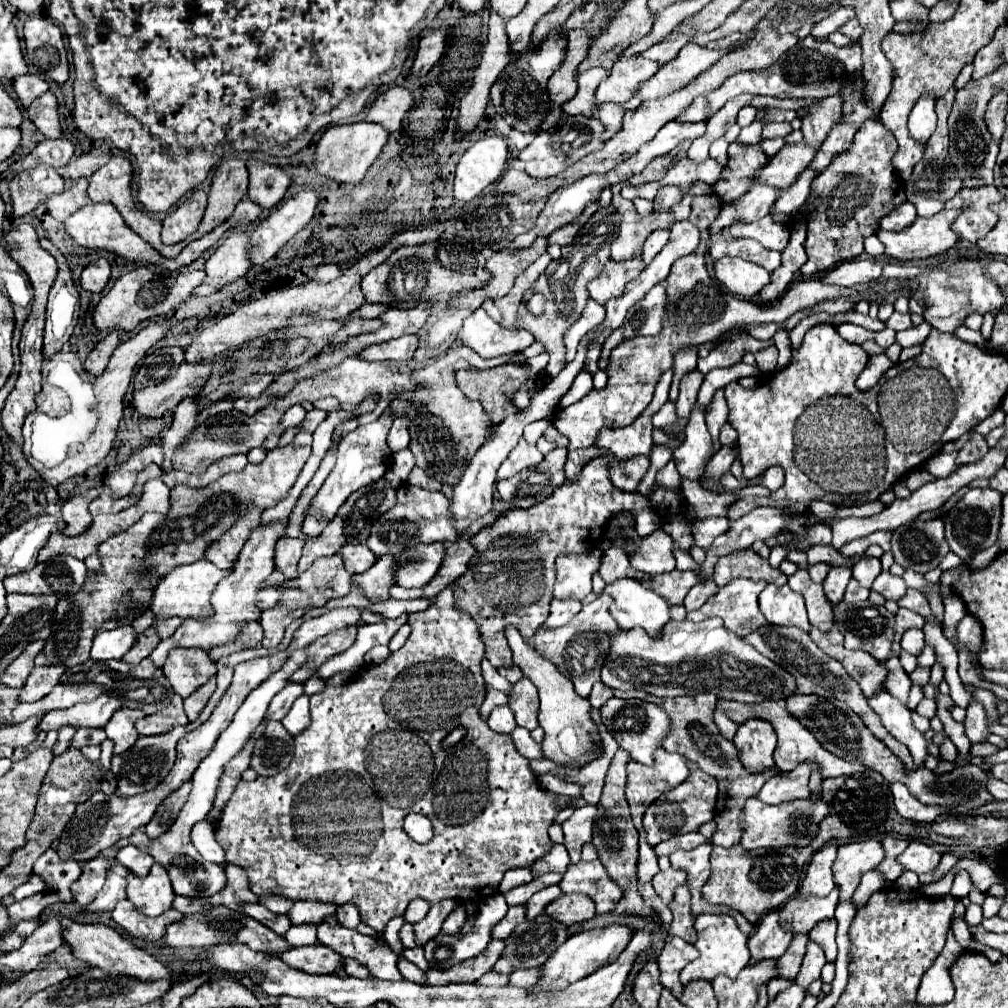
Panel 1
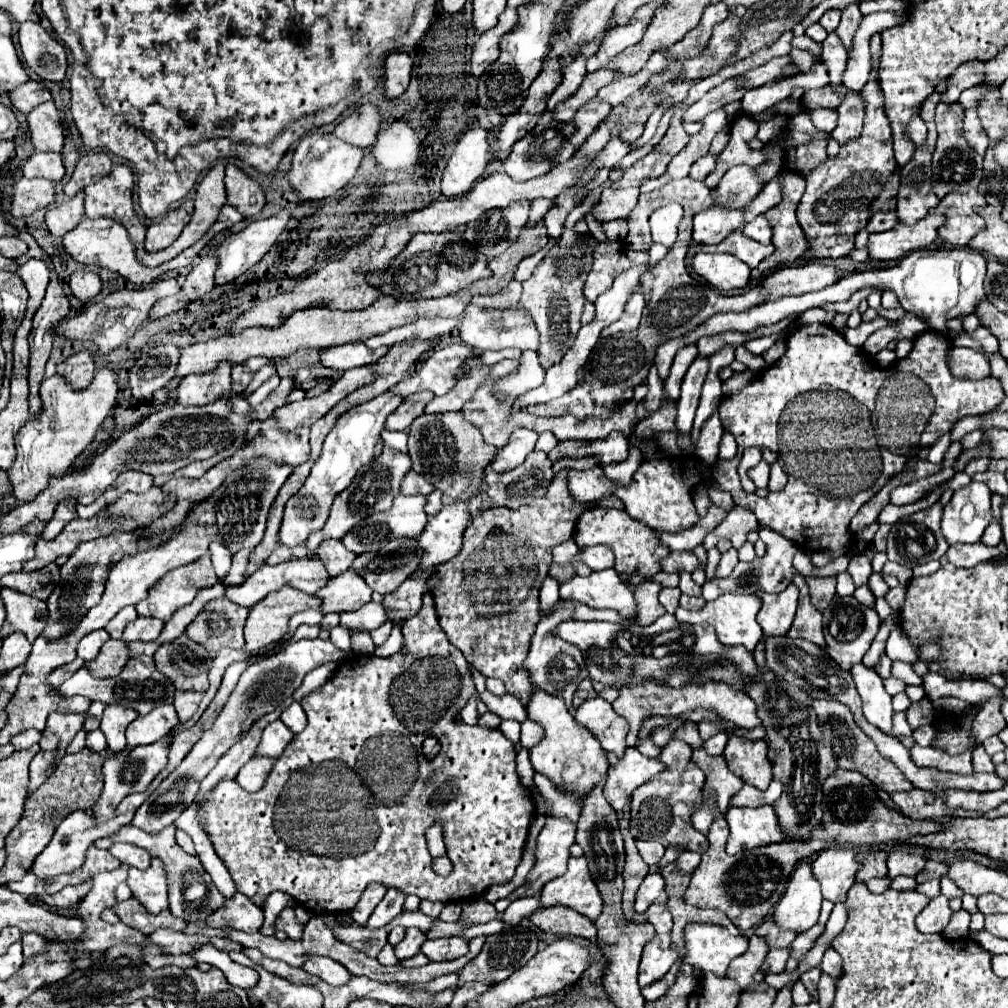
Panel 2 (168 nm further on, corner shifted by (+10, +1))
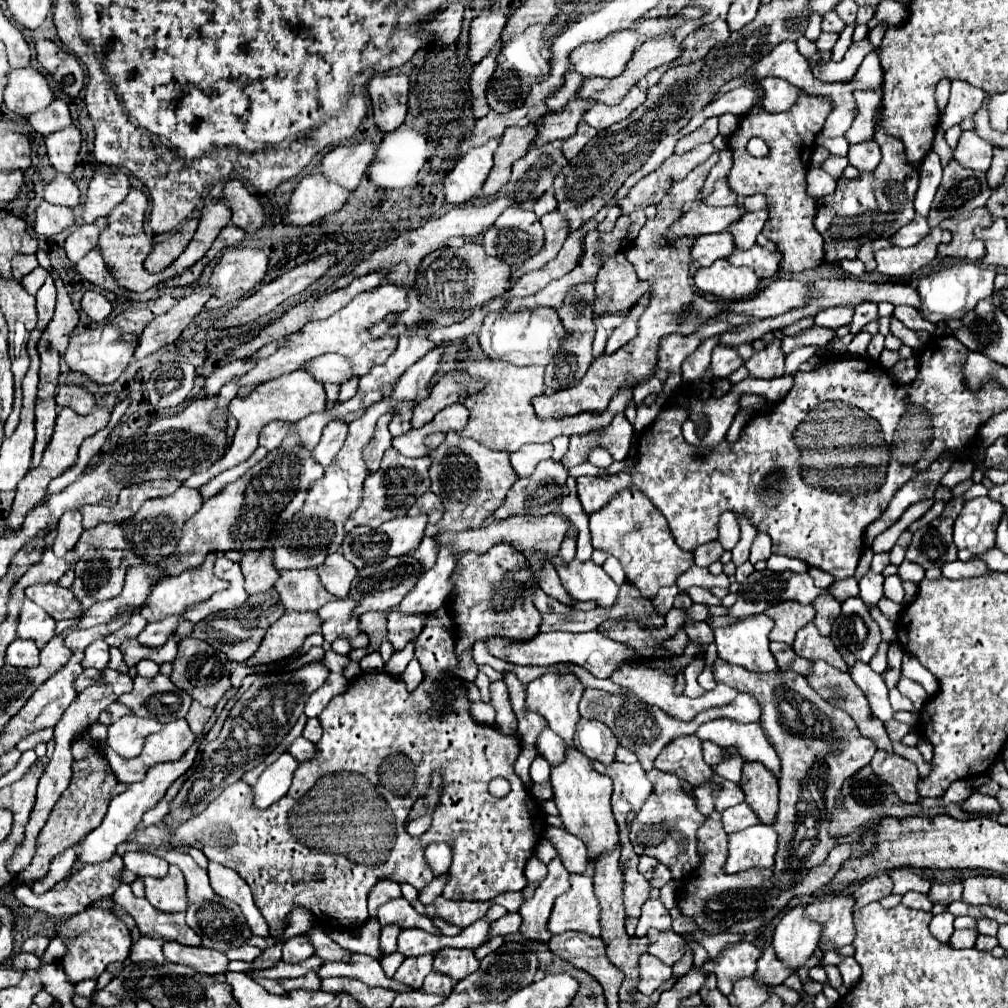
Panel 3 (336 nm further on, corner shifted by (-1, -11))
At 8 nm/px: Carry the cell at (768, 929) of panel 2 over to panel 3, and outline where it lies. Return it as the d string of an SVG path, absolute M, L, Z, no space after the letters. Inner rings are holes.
M769 946L769 948L765 948L763 956L759 958L755 974L757 974L757 978L765 978L767 986L775 986L775 984L783 984L783 980L793 974L793 968L787 966L783 960L779 960L775 956L773 946Z

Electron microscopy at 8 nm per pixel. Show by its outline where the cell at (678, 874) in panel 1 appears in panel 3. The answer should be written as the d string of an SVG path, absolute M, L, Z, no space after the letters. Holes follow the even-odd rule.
M649 898L643 904L643 912L641 912L635 936L645 936L649 928L657 928L657 930L669 930L671 928L669 910L663 906L663 902L659 898Z

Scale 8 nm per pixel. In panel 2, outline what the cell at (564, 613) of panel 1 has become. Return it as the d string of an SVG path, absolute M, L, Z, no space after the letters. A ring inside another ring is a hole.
M546 576L546 582L542 582L542 588L540 588L540 608L542 608L542 612L552 608L560 600L558 588L560 588L560 584L554 582L554 578Z

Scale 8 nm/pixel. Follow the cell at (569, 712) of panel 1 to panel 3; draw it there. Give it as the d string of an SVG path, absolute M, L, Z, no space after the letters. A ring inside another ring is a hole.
M567 748L565 760L561 764L551 766L551 786L555 796L553 800L559 808L565 830L585 842L589 860L597 858L601 850L613 850L613 846L617 844L617 822L611 812L611 790L613 790L611 778L599 774L593 768L591 760L585 758L585 754L581 754L575 748Z

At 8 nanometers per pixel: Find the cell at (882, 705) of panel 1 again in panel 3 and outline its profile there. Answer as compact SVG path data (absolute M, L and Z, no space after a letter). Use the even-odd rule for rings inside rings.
M857 662L857 666L853 666L849 670L853 682L863 690L863 694L869 700L869 706L873 710L873 716L879 718L883 724L887 724L889 720L893 720L895 710L889 704L889 696L887 696L887 686L883 682L883 678L873 672L867 664Z

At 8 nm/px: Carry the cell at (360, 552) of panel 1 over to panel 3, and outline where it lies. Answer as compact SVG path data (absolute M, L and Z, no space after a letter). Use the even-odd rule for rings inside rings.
M341 552L329 554L329 558L317 568L317 574L323 586L337 598L345 598L349 594L351 582L357 576L357 568L343 558Z

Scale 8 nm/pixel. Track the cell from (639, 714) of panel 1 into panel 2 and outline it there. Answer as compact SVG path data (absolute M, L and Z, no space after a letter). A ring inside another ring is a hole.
M602 698L588 700L574 710L574 720L598 736L602 750L614 752L618 758L624 754L628 722L612 710L612 704Z

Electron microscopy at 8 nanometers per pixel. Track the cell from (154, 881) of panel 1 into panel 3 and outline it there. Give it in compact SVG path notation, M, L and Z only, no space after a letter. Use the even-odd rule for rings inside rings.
M169 866L165 878L143 878L145 898L161 912L177 914L187 910L185 880L177 866Z

